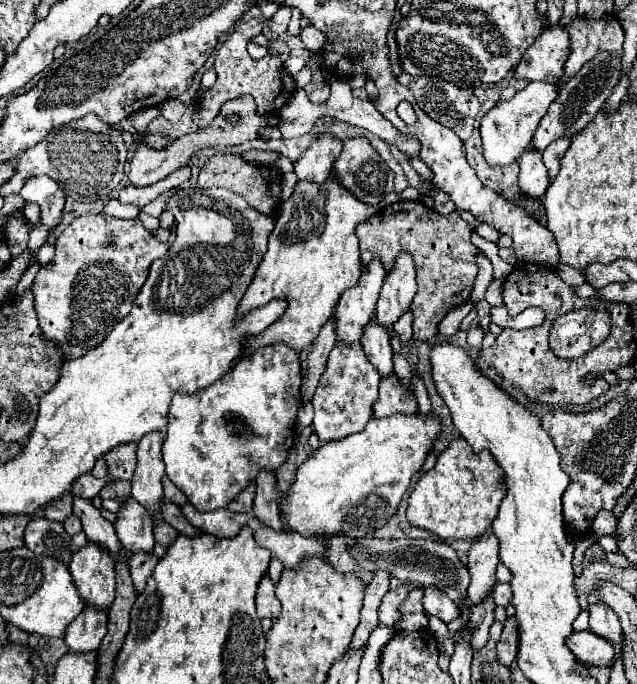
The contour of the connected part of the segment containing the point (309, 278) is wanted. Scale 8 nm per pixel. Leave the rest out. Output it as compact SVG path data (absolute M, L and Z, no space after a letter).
M329 178L323 186L317 186L311 182L297 182L291 198L279 206L277 222L275 222L275 228L269 236L269 248L267 248L267 252L255 272L251 286L247 288L245 296L241 298L239 306L237 306L237 318L245 318L251 310L261 308L267 302L277 300L277 298L287 300L287 310L277 322L273 322L261 334L247 336L243 340L243 354L241 356L253 354L253 350L257 350L257 348L279 344L279 342L291 346L297 352L311 346L311 342L317 338L319 330L333 316L333 308L339 302L341 294L345 290L353 288L361 278L363 268L361 268L361 252L359 252L357 236L355 236L355 226L363 218L373 216L377 210L379 210L377 206L365 206L361 200L357 200L351 192L347 192L343 186L339 186L339 182L335 178Z

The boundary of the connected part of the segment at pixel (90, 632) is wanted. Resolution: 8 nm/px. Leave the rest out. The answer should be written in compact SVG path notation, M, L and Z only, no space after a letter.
M85 606L85 610L67 626L65 644L69 650L91 652L99 648L105 634L107 634L107 612L101 612L93 606Z

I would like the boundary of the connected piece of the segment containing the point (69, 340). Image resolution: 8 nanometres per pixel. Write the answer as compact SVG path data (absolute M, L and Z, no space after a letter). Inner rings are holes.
M87 214L75 218L59 234L53 260L45 264L33 280L33 294L41 332L49 342L55 342L55 346L59 346L63 360L81 358L99 342L103 342L103 338L113 330L113 326L129 314L133 300L139 294L139 288L147 280L151 262L163 258L167 250L169 246L165 242L159 242L151 232L147 232L139 218L119 220L105 214ZM107 236L115 236L115 242L107 244Z

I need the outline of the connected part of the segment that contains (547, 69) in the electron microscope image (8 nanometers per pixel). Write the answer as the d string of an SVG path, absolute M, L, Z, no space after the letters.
M561 26L545 28L539 38L525 50L515 66L513 80L541 80L555 84L569 56L569 34Z

